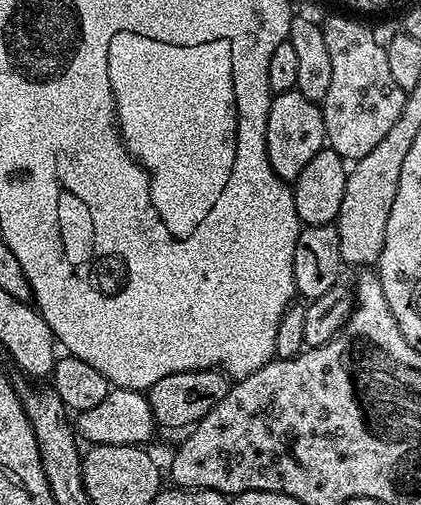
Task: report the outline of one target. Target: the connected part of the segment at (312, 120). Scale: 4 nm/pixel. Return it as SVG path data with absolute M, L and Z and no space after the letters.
M295 88L273 96L272 102L268 104L266 119L266 151L270 159L270 167L283 181L295 182L296 177L302 175L306 163L310 163L310 159L314 159L314 155L318 155L318 151L325 148L325 145L324 110L317 102L306 99L306 95L302 95Z

